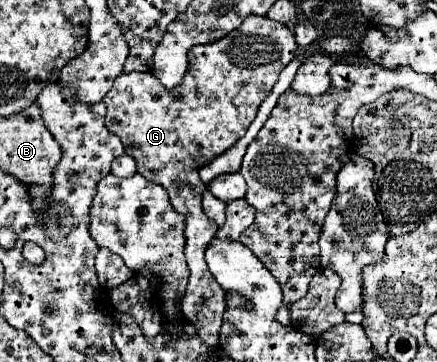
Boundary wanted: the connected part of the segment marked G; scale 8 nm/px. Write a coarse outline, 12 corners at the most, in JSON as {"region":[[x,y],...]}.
{"region":[[248,16],[190,48],[182,84],[124,72],[108,130],[186,216],[186,320],[218,346],[226,292],[198,170],[246,134],[296,56]]}

